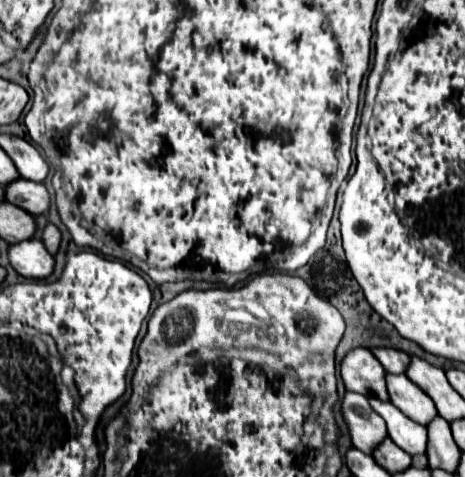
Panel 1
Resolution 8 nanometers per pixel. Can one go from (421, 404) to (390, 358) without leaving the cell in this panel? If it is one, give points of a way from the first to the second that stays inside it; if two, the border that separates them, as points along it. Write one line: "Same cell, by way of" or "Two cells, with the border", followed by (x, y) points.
Two cells, with the border (387, 372), (395, 374), (405, 373)

